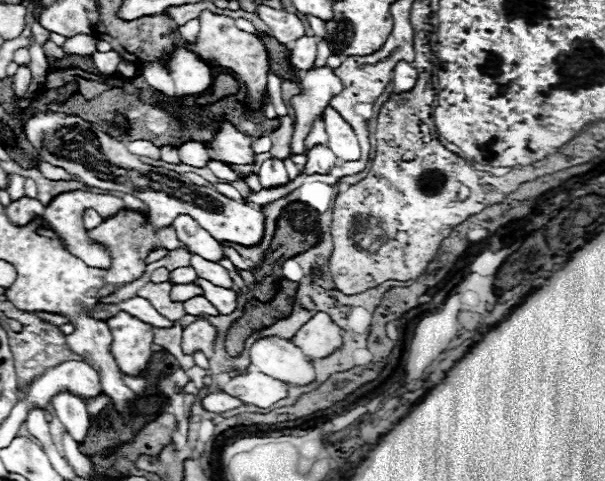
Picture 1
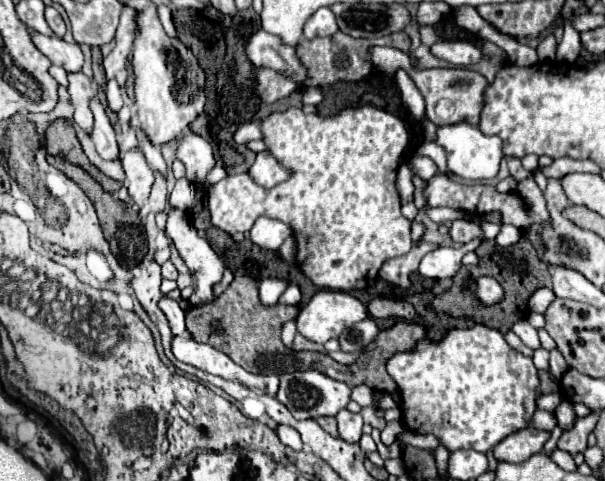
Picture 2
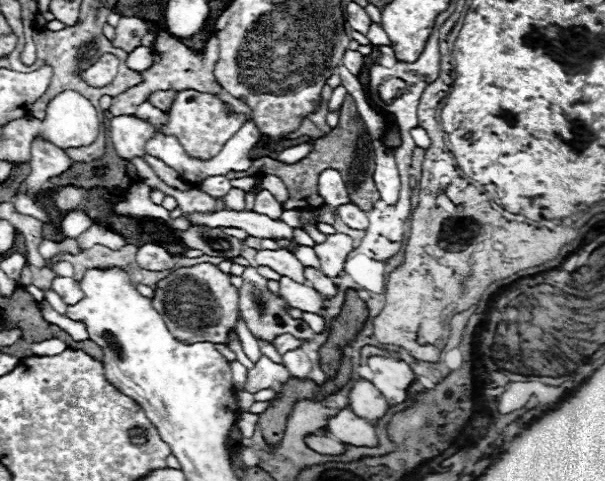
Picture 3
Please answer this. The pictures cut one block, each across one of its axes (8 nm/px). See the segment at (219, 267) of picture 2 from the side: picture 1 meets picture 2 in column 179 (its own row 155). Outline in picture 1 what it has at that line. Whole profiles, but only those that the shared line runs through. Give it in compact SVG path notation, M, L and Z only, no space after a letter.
M226 118L218 122L218 130L214 132L214 140L206 144L206 150L212 160L222 160L230 164L254 164L250 140L242 134L232 122Z

